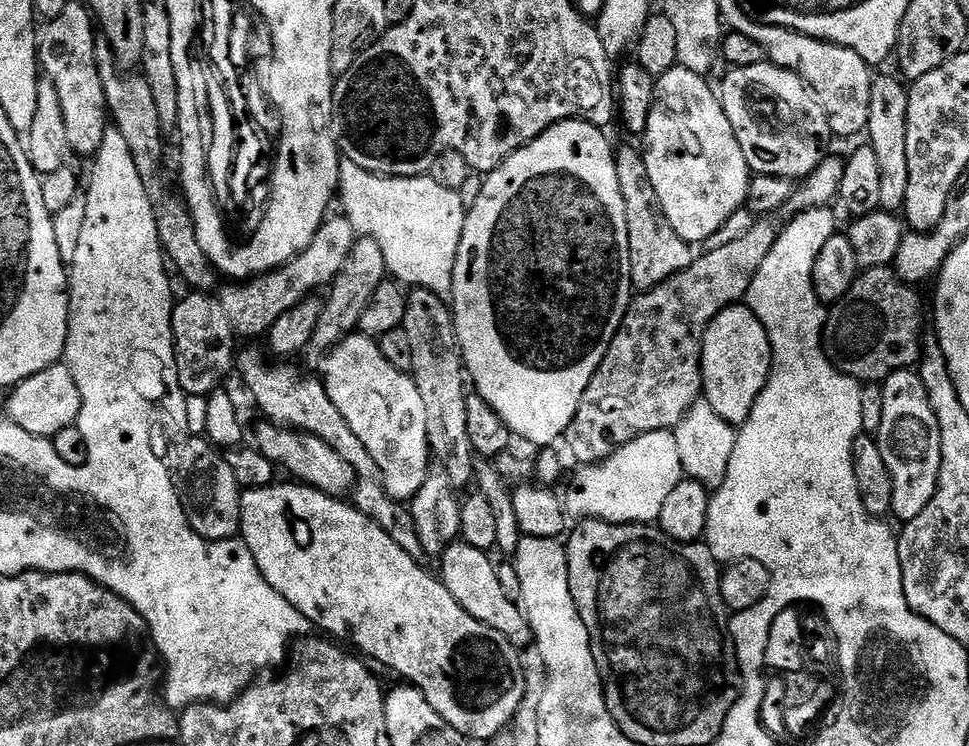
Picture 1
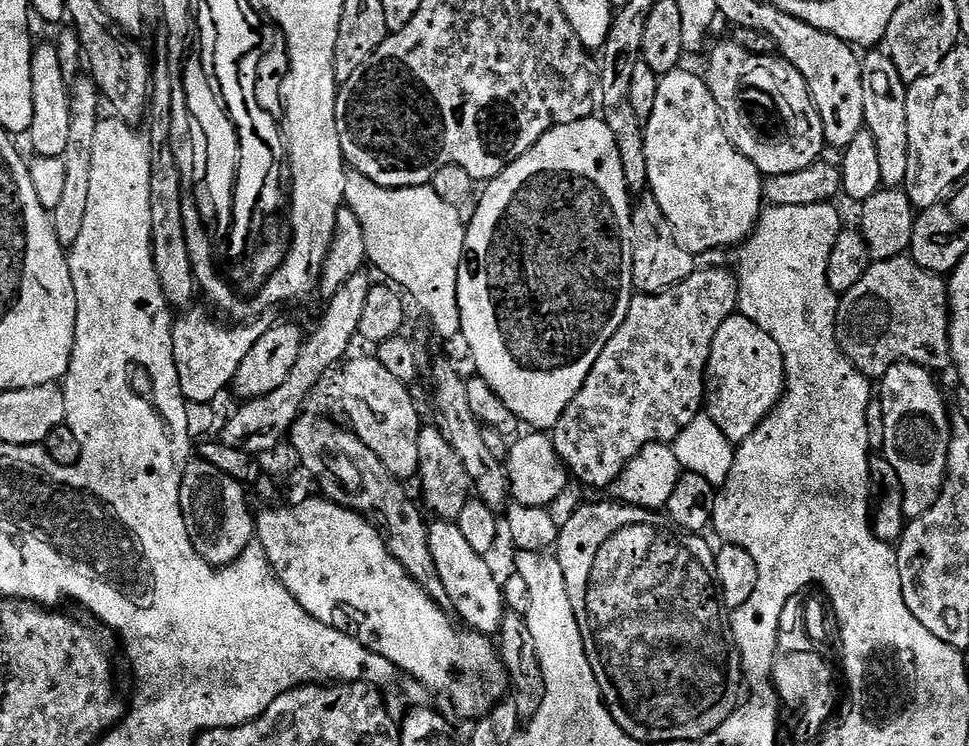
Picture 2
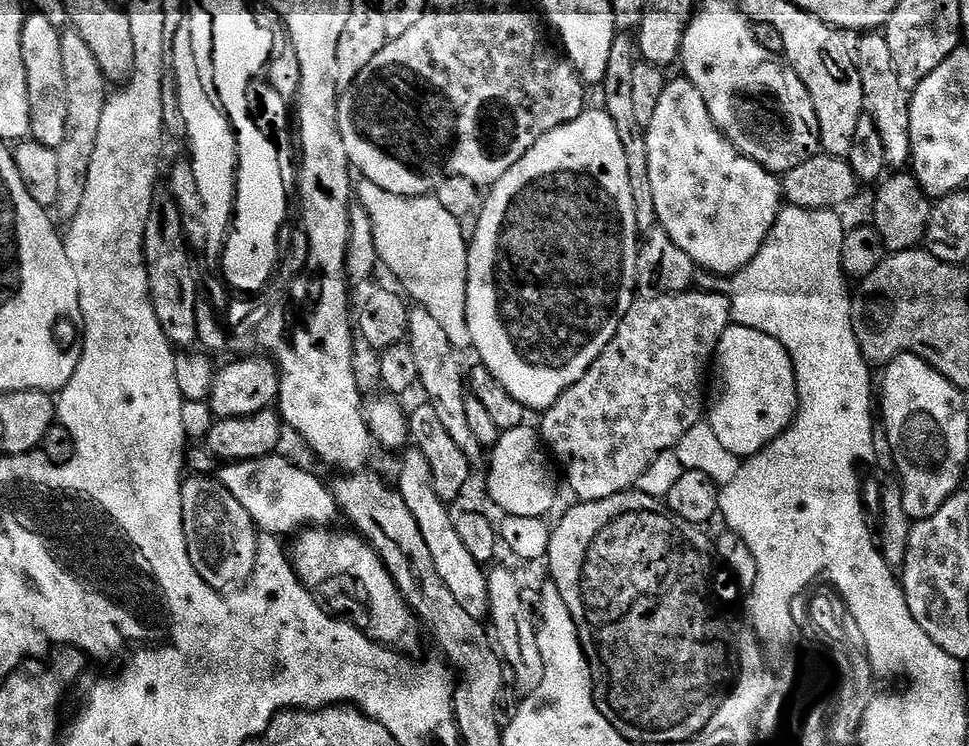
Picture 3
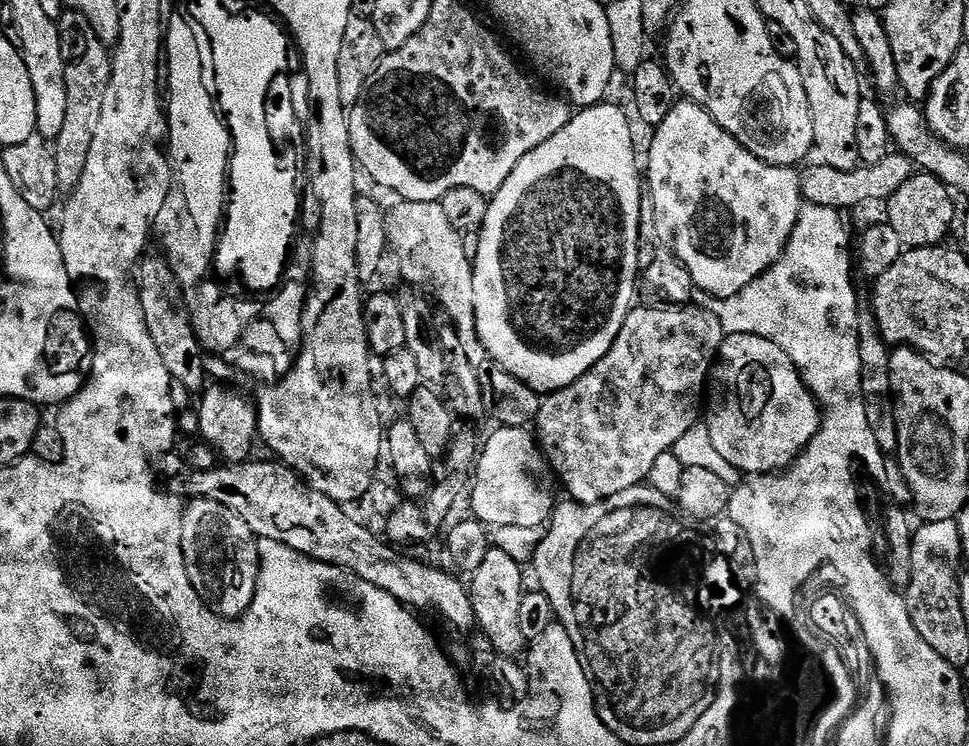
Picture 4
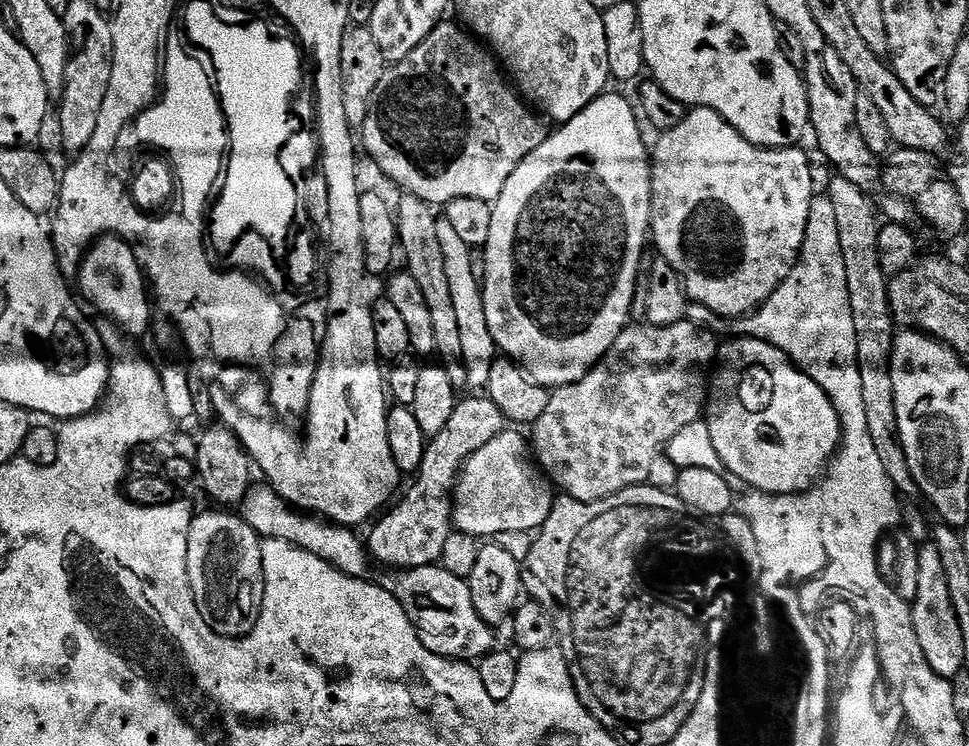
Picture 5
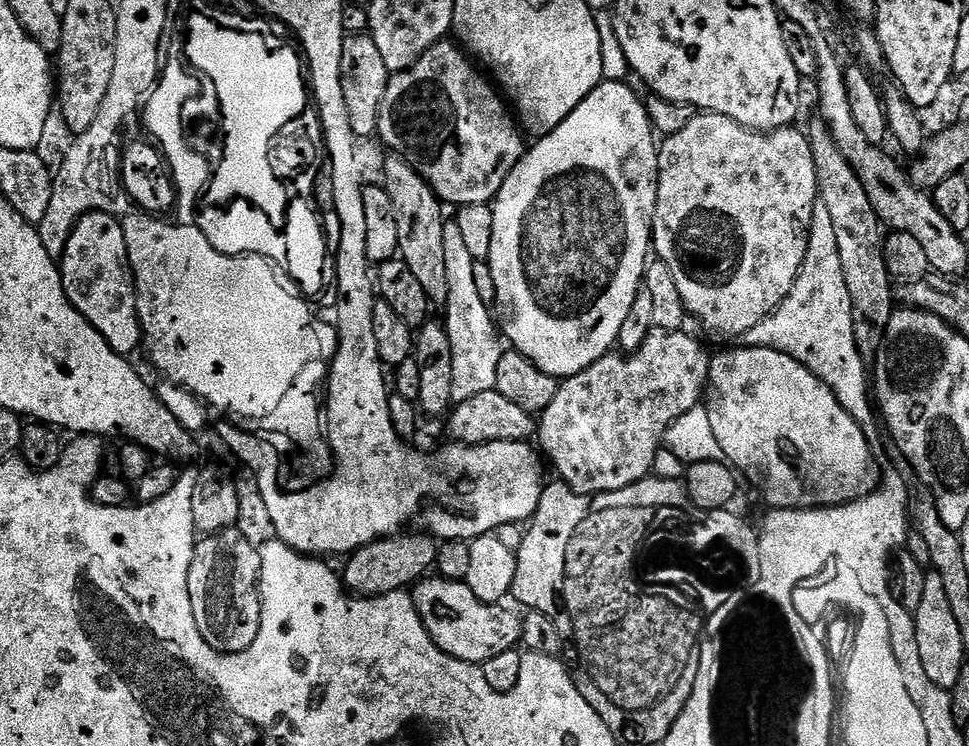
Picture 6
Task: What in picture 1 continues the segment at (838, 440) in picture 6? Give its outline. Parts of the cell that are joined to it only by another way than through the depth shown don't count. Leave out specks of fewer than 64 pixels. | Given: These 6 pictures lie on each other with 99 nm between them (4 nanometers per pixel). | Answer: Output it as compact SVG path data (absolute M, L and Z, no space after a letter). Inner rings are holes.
M747 303L723 308L704 335L700 355L700 383L703 399L726 423L739 426L746 422L758 394L762 392L772 372L772 347L764 323L753 314Z

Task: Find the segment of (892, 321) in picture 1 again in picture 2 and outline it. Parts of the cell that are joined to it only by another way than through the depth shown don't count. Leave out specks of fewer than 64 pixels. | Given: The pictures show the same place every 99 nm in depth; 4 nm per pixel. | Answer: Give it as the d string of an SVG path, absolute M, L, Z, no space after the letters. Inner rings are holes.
M911 255L877 260L858 278L853 288L839 297L836 309L836 341L850 362L869 381L879 381L895 364L920 364L933 373L941 374L953 367L952 343L948 333L950 301L948 286L943 275L922 270Z

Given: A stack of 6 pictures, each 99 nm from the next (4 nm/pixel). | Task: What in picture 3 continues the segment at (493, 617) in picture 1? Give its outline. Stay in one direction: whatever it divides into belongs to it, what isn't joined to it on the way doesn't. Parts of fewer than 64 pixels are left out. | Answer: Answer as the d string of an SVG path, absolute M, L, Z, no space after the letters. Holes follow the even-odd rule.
M415 448L407 449L402 464L400 466L400 474L398 482L396 481L396 489L402 494L402 500L410 509L410 514L414 514L418 528L422 530L422 538L426 541L426 546L430 549L430 556L434 561L435 569L438 570L439 577L442 578L446 586L450 589L450 594L457 599L458 606L469 614L470 618L483 621L488 616L488 579L483 567L473 558L466 546L459 537L455 517L453 513L449 513L447 503L438 498L437 491L434 490L434 476L431 473L430 464L426 460L426 456Z

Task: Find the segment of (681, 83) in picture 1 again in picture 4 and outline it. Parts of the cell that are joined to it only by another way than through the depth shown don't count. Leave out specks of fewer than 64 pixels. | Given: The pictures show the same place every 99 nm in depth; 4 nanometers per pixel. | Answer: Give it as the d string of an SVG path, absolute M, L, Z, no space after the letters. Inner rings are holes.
M677 102L670 110L670 114L666 114L666 118L661 124L655 125L656 133L654 134L654 142L650 146L650 154L646 158L648 164L648 172L646 168L646 192L654 206L654 214L656 215L656 223L661 229L668 231L668 236L672 239L670 245L671 251L676 255L683 264L684 269L692 275L693 285L697 289L700 288L704 292L709 292L712 296L720 296L716 298L727 298L729 296L737 296L750 282L757 280L767 268L775 264L777 258L780 257L781 249L768 248L772 244L772 240L787 237L791 233L792 227L796 224L796 213L802 204L802 193L800 190L799 171L788 168L789 166L777 166L770 164L766 160L761 160L755 151L744 148L741 141L737 140L727 130L725 130L715 118L708 112L708 109L701 104L691 102Z

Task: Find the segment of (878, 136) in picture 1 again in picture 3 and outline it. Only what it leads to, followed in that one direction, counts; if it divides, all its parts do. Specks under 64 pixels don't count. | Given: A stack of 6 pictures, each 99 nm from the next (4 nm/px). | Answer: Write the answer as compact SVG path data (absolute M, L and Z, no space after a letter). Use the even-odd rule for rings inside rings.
M873 30L859 37L860 45L855 45L854 59L856 69L860 71L862 78L862 90L864 91L864 103L866 110L871 115L878 132L882 134L882 142L886 150L886 162L892 170L904 170L909 167L912 159L912 147L910 146L910 93L896 73L894 58L890 54L890 42L887 35Z

